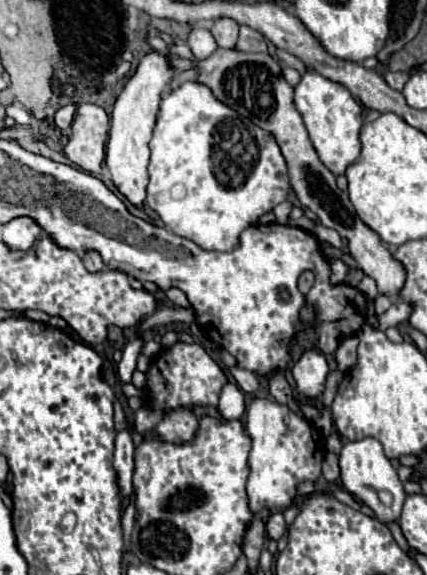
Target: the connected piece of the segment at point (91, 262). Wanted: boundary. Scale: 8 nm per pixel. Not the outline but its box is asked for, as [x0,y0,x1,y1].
[82,254,104,272]

